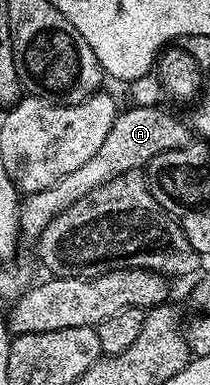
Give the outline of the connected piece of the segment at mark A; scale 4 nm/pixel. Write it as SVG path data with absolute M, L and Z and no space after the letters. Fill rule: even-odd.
M132 105L131 110L116 113L113 128L109 128L109 136L105 136L105 144L77 168L77 172L69 172L57 184L53 184L47 190L42 190L36 194L26 195L22 199L19 207L19 229L24 239L38 239L41 232L65 208L77 204L77 200L86 198L89 192L93 192L106 182L119 178L127 174L130 170L139 170L146 167L148 162L153 160L153 156L161 156L161 152L170 150L180 150L192 145L193 130L179 118L174 118L171 114L159 110L158 105L137 106Z

